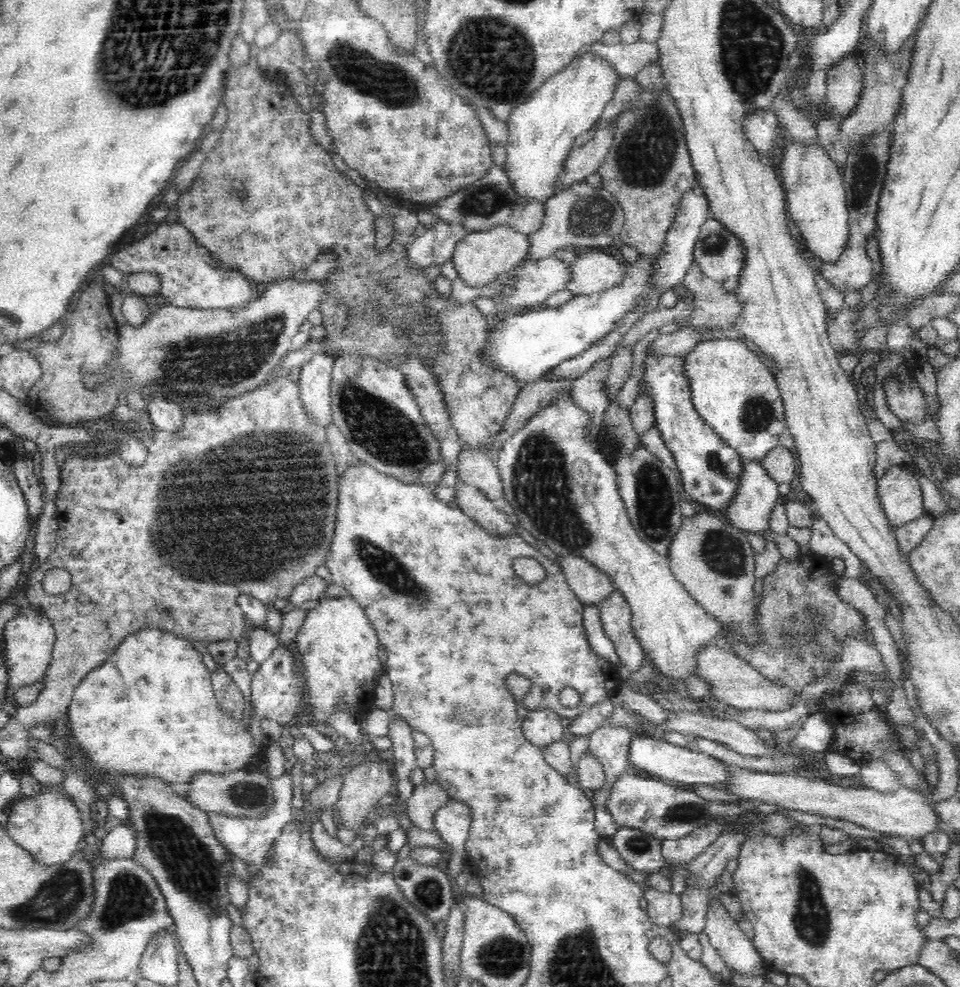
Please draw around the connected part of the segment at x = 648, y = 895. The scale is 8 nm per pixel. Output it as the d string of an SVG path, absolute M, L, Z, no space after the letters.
M648 888L643 894L646 915L652 925L671 928L682 916L679 895L672 892L658 892Z

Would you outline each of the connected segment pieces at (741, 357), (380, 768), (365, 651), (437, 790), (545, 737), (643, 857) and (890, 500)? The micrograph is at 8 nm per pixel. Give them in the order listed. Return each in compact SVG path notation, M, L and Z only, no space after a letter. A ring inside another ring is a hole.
M732 339L698 343L685 354L682 371L690 387L691 405L699 418L714 431L724 445L736 450L744 462L760 463L770 450L781 445L780 436L787 430L785 408L774 373L758 354L745 346L744 343Z
M368 759L364 764L354 765L347 771L339 801L333 806L334 823L342 823L346 828L356 832L368 814L378 806L381 798L393 791L395 782L391 761L372 762Z
M334 596L320 597L306 613L306 618L299 628L295 638L301 658L301 672L305 678L306 694L309 695L311 718L315 725L319 722L320 728L328 735L334 736L325 724L327 716L332 712L335 702L342 697L352 705L352 711L363 711L366 703L373 698L379 678L386 672L378 656L379 638L375 628L368 620L362 607L352 597L334 598Z
M424 783L414 787L414 792L407 798L405 814L418 829L434 830L431 820L438 808L445 806L451 797L448 792L437 783Z
M538 707L528 711L523 719L522 730L528 741L542 748L552 741L562 740L566 730L560 720L562 717L550 707Z
M620 828L611 838L623 863L634 870L634 878L661 872L667 865L662 855L662 843L632 828Z
M892 465L878 480L882 508L894 528L926 514L922 505L922 488L906 465Z

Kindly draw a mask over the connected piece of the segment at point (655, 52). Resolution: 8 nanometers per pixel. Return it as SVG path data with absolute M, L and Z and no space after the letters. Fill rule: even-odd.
M638 39L632 44L605 45L596 41L590 44L590 50L606 57L618 69L620 76L625 79L633 79L638 71L650 64L659 62L659 44Z

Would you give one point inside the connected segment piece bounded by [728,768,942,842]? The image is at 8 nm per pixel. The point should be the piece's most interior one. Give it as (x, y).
(905, 813)

